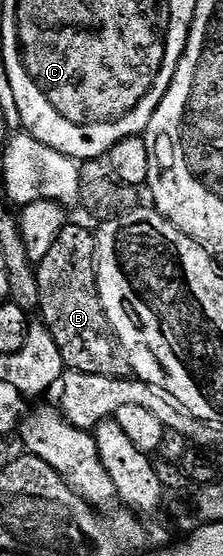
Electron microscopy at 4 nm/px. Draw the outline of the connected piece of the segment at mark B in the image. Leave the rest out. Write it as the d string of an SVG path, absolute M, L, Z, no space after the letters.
M64 226L49 253L38 264L42 318L50 328L66 366L72 371L126 379L132 374L131 355L115 336L99 296L97 239L83 227Z

